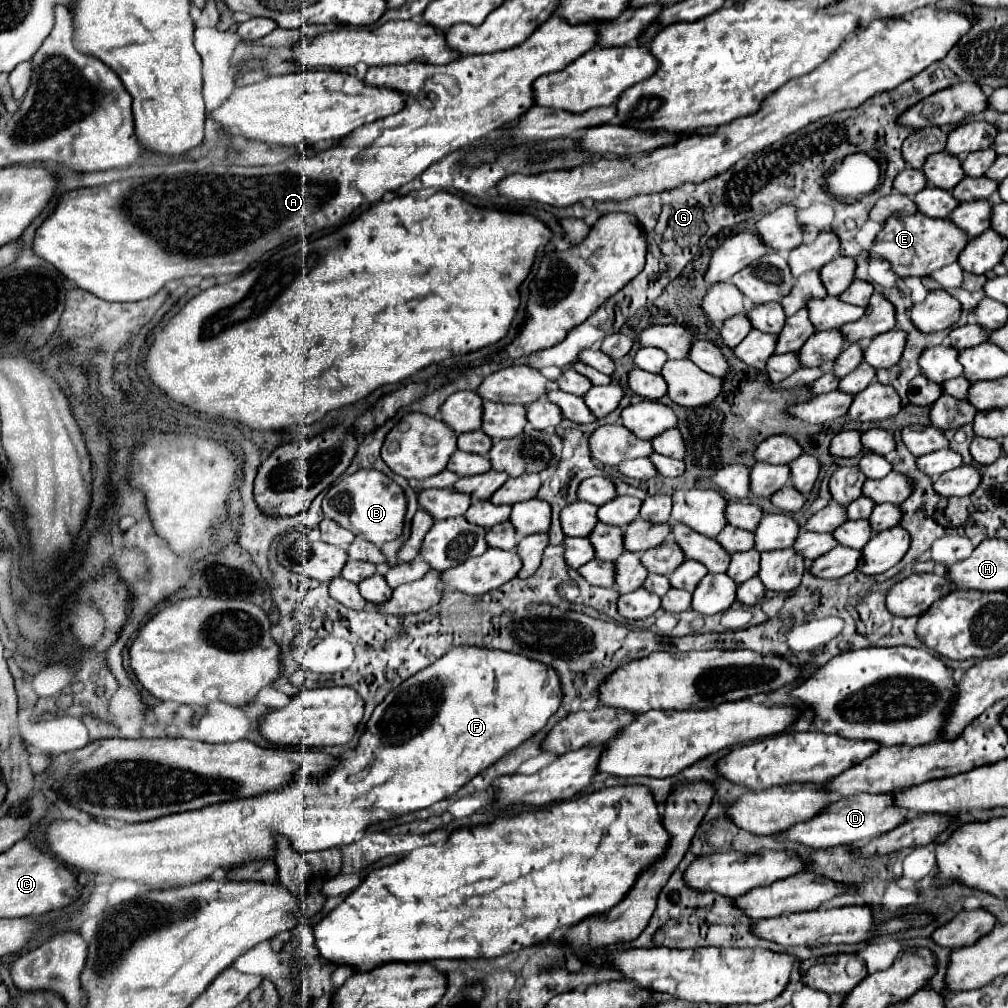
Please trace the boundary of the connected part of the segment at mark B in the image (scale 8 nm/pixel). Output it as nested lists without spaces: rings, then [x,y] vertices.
[[[359,470],[341,478],[327,490],[323,498],[323,514],[353,534],[361,534],[375,546],[383,546],[385,542],[393,542],[403,534],[407,498],[401,486],[379,470]]]

